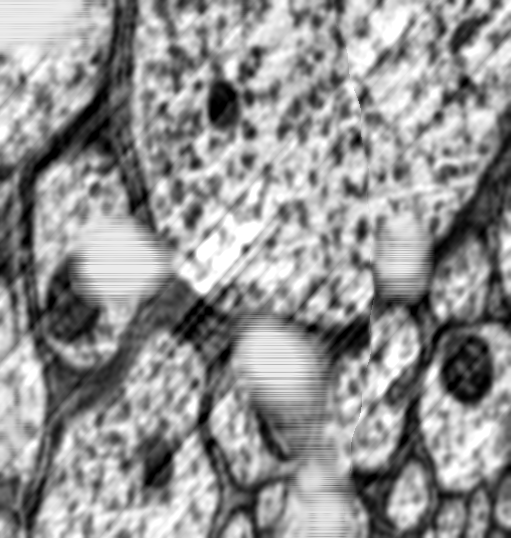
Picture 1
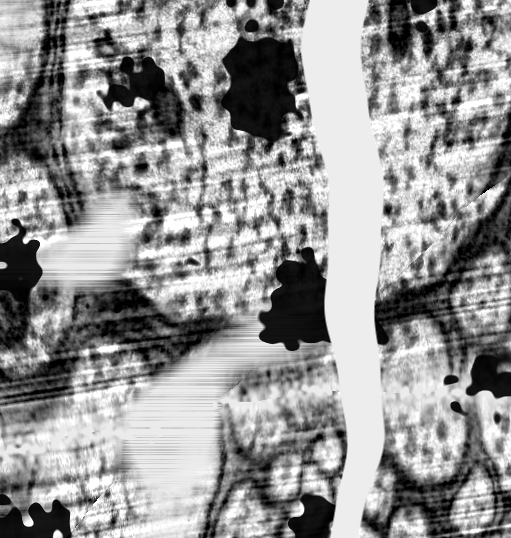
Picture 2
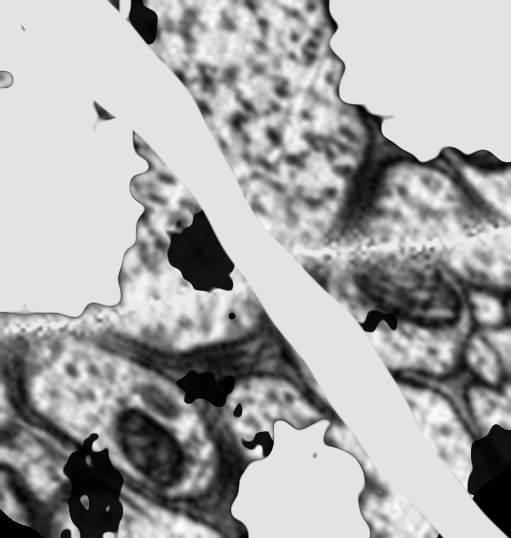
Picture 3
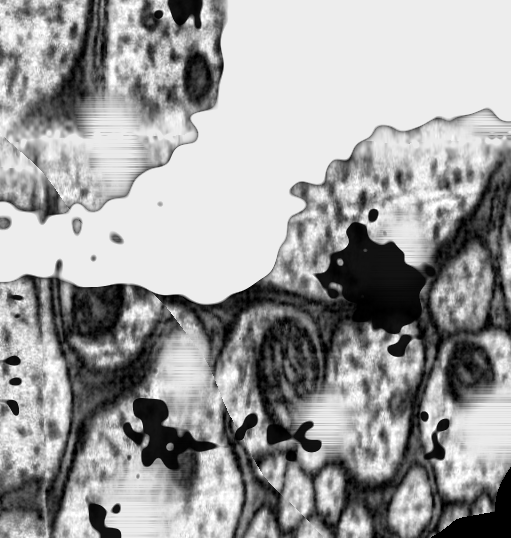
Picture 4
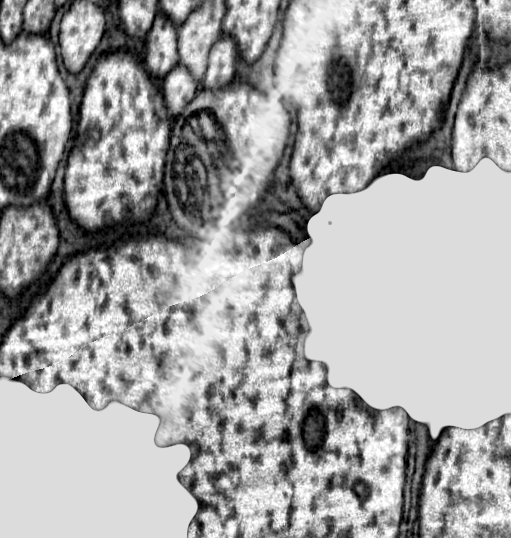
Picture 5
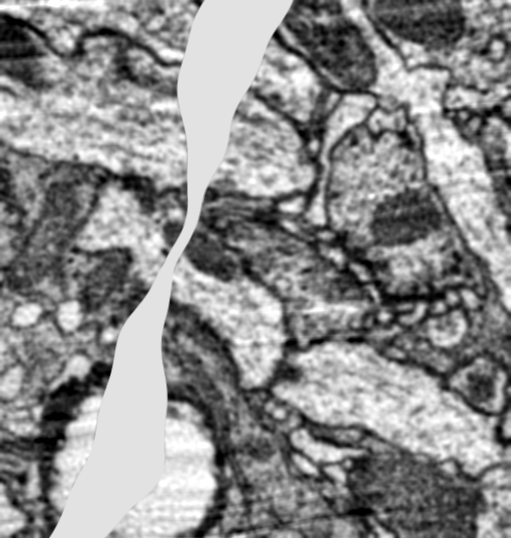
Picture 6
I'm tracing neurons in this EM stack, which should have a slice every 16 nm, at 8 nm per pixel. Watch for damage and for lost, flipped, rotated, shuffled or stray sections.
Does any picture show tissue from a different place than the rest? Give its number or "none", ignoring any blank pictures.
6

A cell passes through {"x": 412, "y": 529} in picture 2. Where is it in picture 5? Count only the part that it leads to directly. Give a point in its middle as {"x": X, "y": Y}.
{"x": 138, "y": 4}

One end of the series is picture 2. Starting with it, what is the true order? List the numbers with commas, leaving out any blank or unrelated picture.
2, 5, 4, 3, 1

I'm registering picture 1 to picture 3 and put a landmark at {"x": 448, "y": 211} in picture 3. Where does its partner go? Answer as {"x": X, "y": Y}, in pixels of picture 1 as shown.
{"x": 389, "y": 377}

